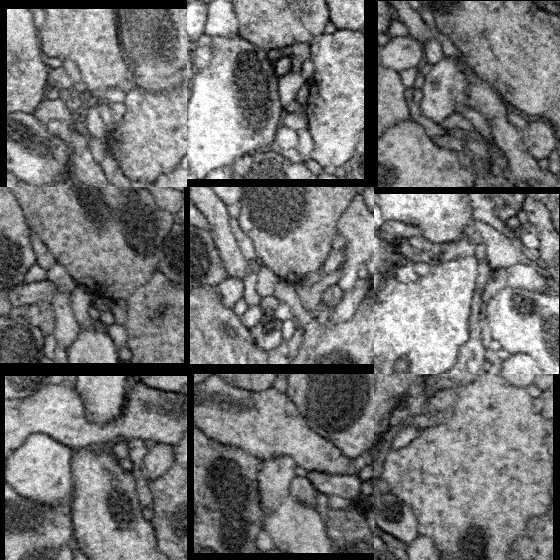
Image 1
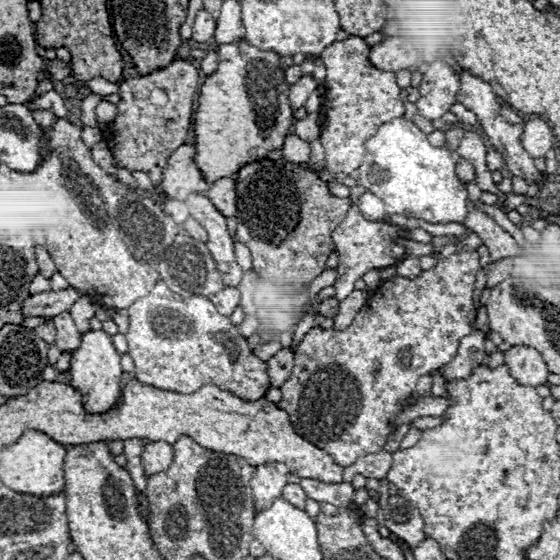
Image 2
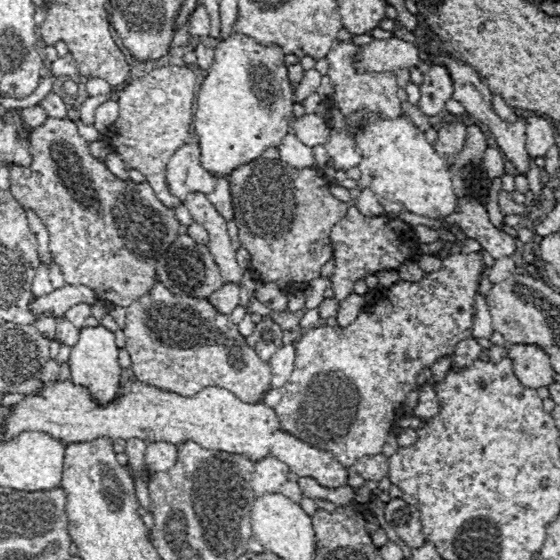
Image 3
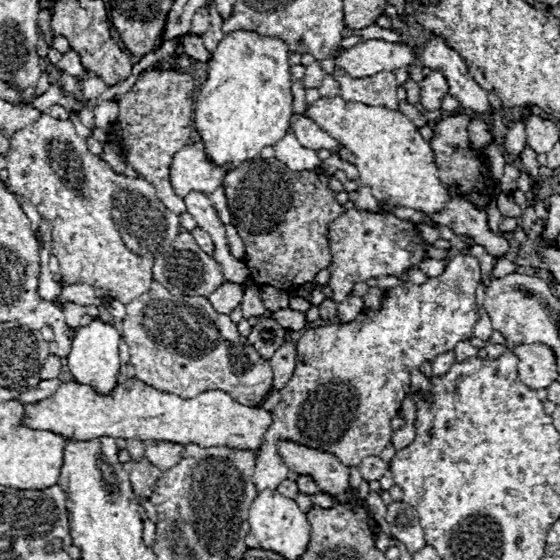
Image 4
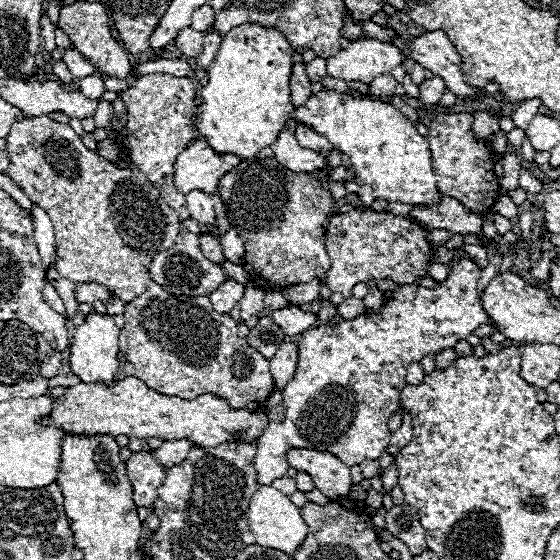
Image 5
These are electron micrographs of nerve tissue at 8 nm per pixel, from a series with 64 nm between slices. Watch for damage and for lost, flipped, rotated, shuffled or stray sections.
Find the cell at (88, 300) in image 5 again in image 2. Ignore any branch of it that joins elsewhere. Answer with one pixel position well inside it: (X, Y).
(47, 304)

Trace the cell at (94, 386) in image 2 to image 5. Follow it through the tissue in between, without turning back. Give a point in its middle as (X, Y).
(94, 352)

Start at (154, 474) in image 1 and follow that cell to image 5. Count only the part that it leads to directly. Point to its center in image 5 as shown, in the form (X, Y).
(172, 453)

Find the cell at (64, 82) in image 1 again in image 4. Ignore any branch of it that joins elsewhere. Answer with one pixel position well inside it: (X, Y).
(70, 63)

